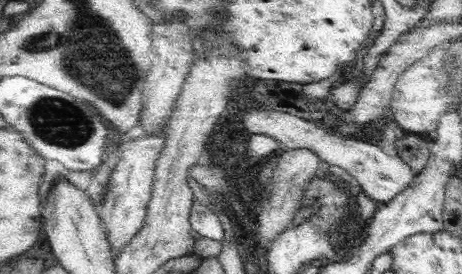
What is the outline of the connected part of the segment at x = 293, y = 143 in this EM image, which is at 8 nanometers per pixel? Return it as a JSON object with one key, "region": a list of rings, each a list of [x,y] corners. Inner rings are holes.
{"region":[[[244,112],[246,116],[246,128],[252,134],[264,134],[273,138],[281,147],[281,151],[306,150],[310,151],[320,162],[328,166],[338,166],[352,175],[352,178],[360,185],[374,201],[385,203],[396,193],[399,193],[409,184],[411,178],[416,176],[396,156],[387,155],[378,145],[372,145],[358,140],[346,139],[339,133],[328,133],[320,124],[300,120],[290,114],[281,112]]]}

